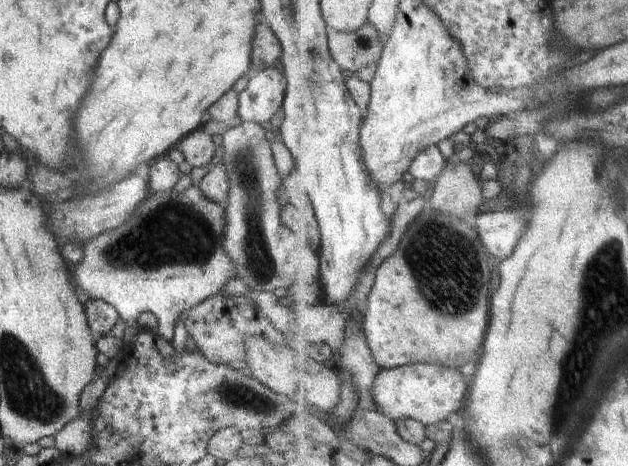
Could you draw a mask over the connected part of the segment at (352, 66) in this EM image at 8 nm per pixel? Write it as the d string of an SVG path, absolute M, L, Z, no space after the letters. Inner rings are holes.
M370 20L358 32L344 34L329 29L329 35L331 50L347 75L369 64L379 64L384 54L385 46L380 40L380 33Z

